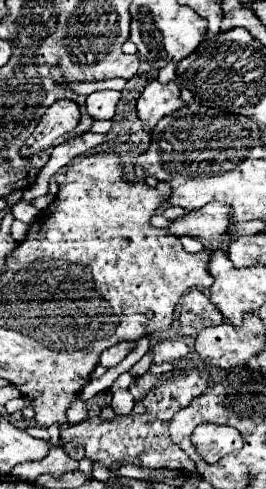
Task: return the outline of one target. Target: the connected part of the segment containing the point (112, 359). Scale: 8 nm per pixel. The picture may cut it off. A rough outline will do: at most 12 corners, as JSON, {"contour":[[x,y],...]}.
{"contour":[[122,341],[100,353],[98,365],[110,369],[118,365],[134,347]]}

